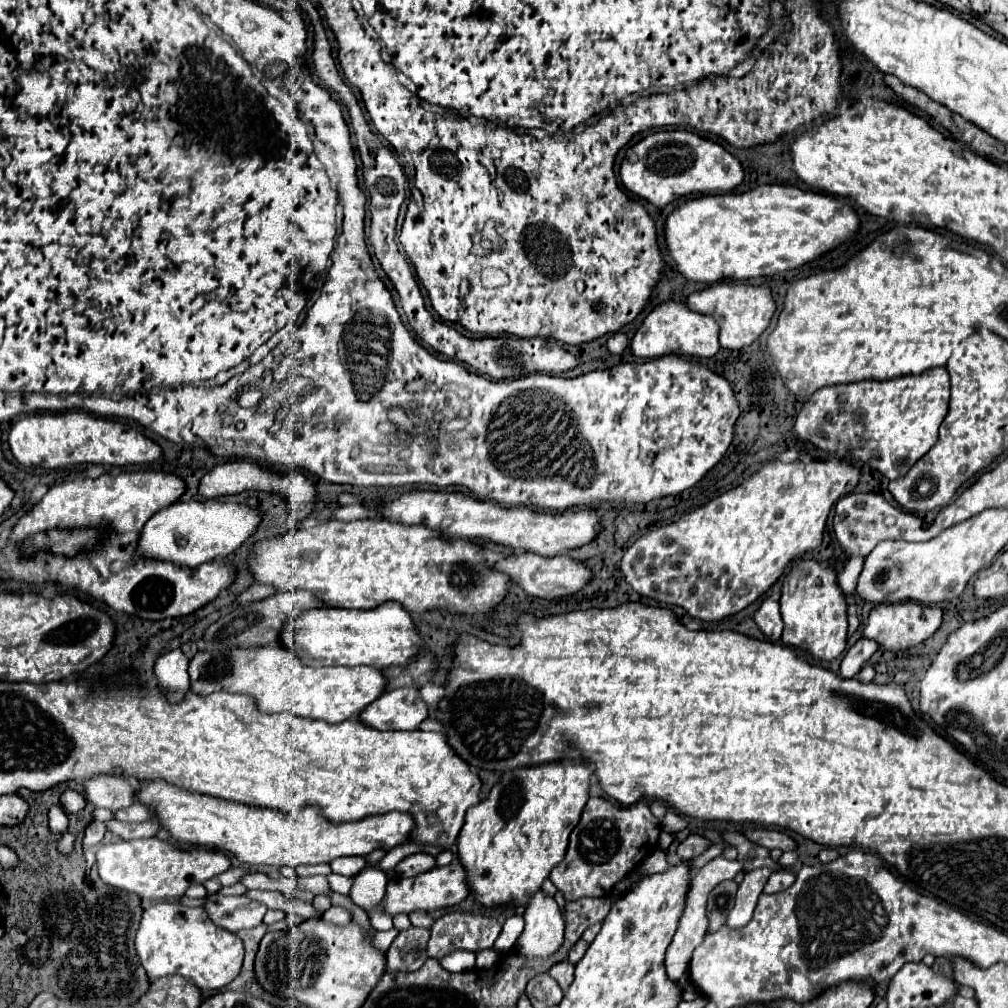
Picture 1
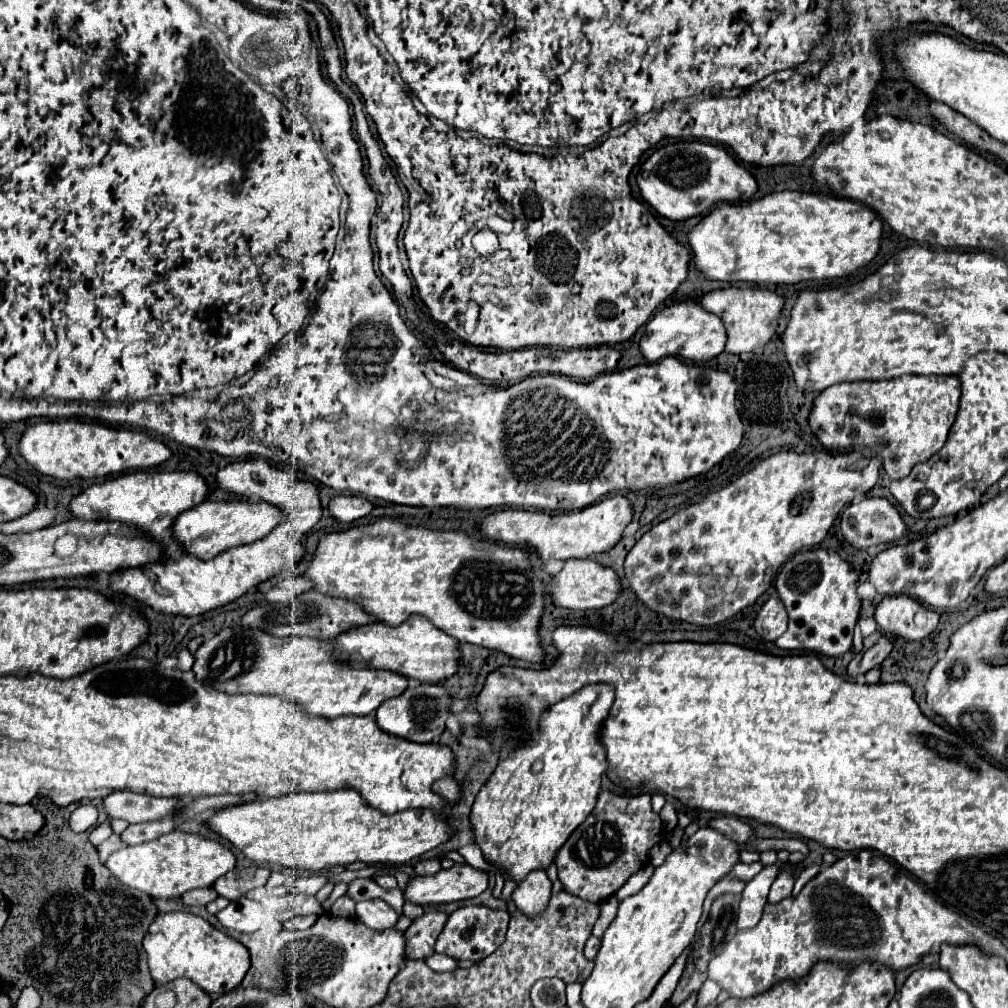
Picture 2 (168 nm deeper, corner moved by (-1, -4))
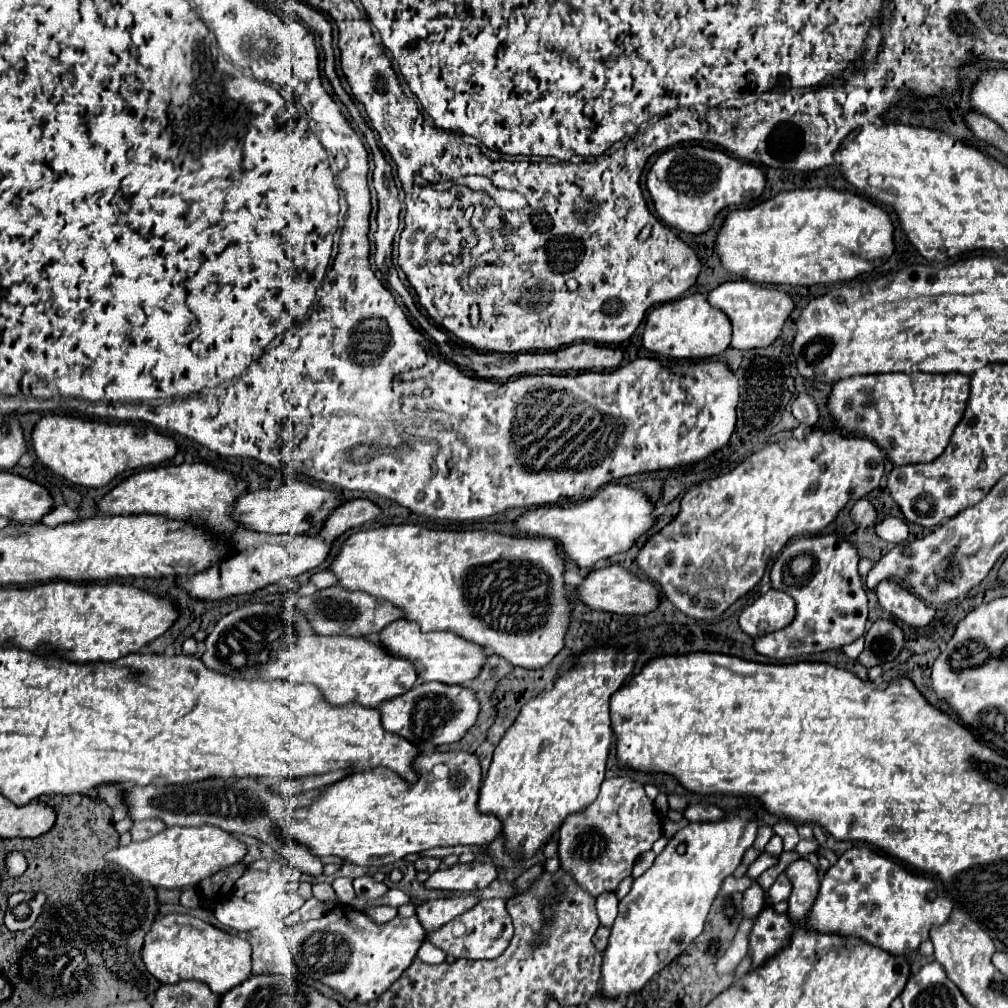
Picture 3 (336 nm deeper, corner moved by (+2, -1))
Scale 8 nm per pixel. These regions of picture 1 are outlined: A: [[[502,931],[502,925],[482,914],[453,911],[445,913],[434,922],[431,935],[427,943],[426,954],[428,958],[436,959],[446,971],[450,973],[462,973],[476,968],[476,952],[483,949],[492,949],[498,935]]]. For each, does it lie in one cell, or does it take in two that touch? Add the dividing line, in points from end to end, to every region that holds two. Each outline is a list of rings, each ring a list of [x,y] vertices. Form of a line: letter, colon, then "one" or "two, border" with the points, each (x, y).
A: two, border (475, 953), (471, 950), (458, 949), (436, 959)

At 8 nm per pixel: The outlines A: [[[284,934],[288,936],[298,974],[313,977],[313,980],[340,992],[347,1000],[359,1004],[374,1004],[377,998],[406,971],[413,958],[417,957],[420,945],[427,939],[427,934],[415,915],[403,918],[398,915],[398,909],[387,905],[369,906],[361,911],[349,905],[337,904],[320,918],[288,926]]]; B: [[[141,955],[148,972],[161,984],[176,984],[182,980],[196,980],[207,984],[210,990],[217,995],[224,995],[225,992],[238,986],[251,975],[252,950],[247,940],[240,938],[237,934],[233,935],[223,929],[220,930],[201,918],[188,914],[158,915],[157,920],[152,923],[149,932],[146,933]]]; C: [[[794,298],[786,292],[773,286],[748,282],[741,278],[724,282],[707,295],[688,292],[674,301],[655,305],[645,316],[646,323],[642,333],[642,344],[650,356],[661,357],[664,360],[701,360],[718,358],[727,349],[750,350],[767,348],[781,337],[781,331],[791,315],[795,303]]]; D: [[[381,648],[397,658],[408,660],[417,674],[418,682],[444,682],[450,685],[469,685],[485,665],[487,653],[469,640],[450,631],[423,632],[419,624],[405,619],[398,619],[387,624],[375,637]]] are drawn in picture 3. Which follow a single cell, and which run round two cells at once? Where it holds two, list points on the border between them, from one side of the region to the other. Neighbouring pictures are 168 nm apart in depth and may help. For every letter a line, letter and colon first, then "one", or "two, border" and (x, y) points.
A: two, border (363, 913), (377, 923), (385, 923), (398, 915)
B: one
C: two, border (706, 295), (707, 301), (728, 318), (728, 323), (731, 327), (730, 347)
D: one

